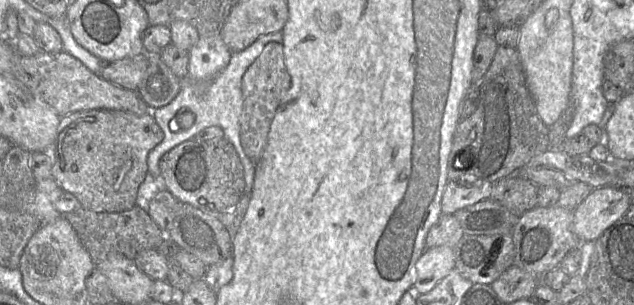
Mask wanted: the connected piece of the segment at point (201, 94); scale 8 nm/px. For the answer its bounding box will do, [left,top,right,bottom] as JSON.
[148,31,283,194]

